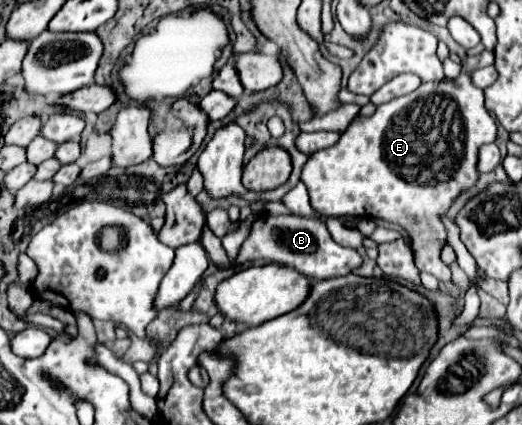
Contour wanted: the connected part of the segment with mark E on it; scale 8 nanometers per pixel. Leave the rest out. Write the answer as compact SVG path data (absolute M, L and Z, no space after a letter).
M489 50L467 57L459 79L423 83L417 91L379 105L371 117L359 115L353 119L333 147L313 153L303 167L301 181L307 185L311 207L327 217L375 217L401 225L411 239L417 269L435 275L439 281L451 281L451 269L441 261L441 249L447 243L443 217L455 199L477 183L479 149L485 143L493 143L497 137L497 123L485 109L483 91L471 83L469 71L493 65L494 60L494 52Z

